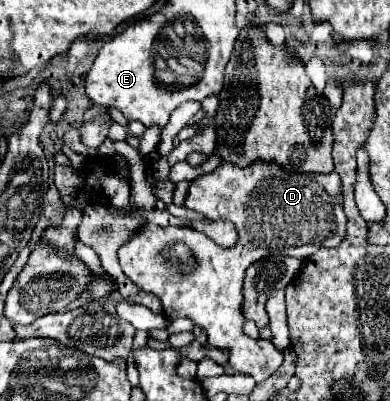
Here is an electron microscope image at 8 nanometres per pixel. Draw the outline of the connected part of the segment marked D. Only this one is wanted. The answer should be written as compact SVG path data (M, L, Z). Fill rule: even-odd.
M221 164L211 174L191 182L185 206L207 218L231 220L239 230L237 248L219 248L211 244L211 238L191 227L145 224L133 240L119 248L119 262L125 276L135 286L161 300L165 316L171 320L193 320L195 326L207 332L211 346L229 350L229 362L235 370L261 384L281 366L283 352L275 350L269 340L253 340L241 332L245 322L241 314L245 270L265 256L283 254L305 260L317 246L337 246L345 236L347 224L341 198L341 180L337 172L293 174L281 170L281 166L249 166L237 170L237 166ZM175 242L185 242L195 252L197 266L193 272L180 271L163 258L165 246Z

